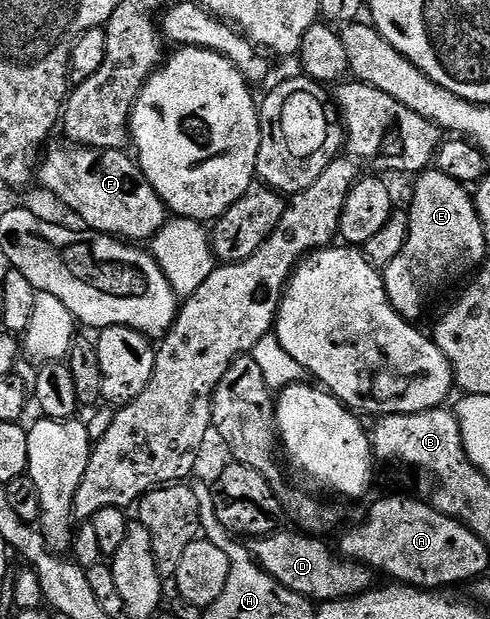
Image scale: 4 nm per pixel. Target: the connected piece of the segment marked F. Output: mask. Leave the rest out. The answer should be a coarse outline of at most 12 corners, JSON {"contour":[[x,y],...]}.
{"contour":[[61,141],[39,183],[90,231],[152,240],[167,208],[124,150]]}

